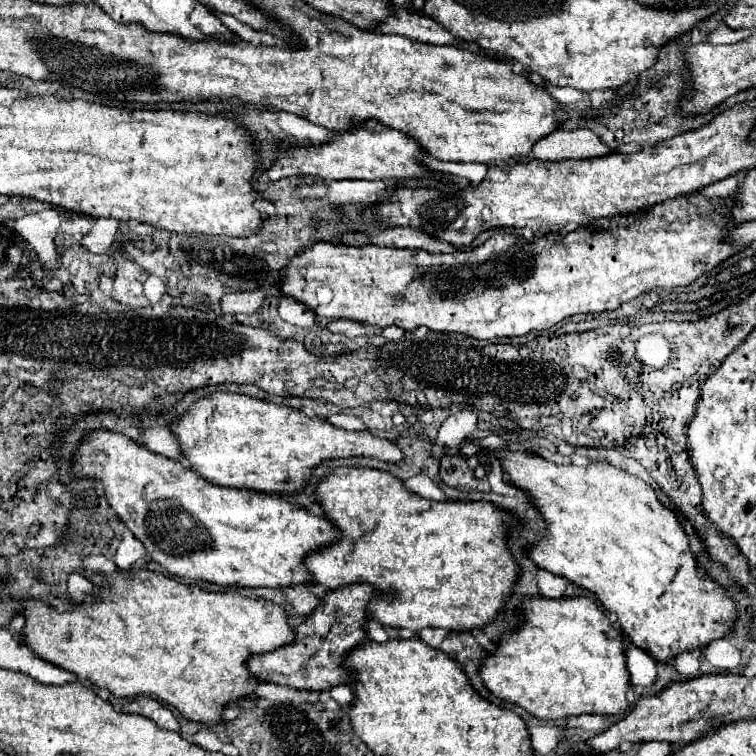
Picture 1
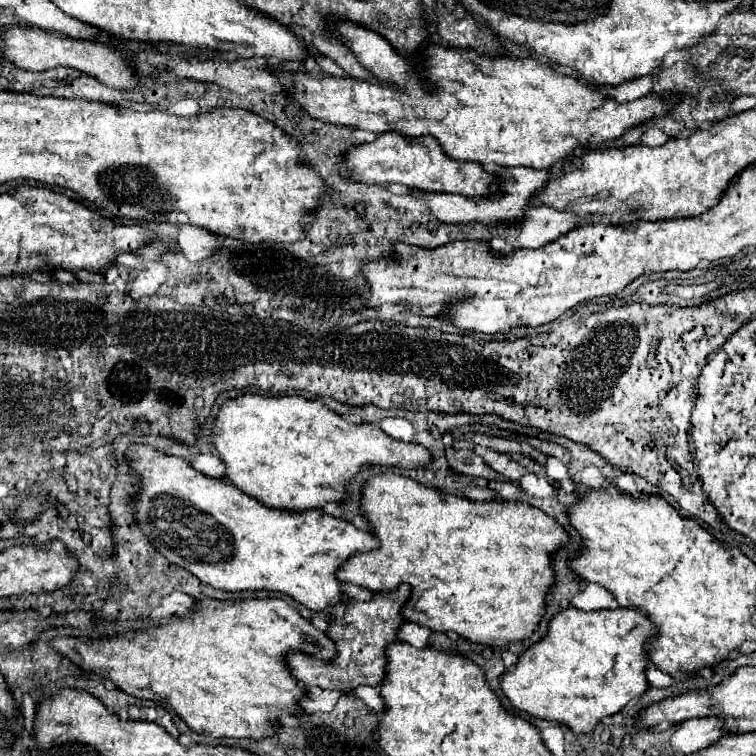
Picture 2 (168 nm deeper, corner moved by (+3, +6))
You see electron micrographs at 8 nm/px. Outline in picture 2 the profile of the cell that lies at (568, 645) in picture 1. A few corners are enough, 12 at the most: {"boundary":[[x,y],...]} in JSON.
{"boundary":[[560,610],[502,674],[514,708],[588,734],[648,690],[656,626]]}

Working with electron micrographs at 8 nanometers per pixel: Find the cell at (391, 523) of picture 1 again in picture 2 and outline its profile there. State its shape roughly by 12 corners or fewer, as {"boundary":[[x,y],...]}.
{"boundary":[[366,482],[382,546],[342,582],[408,582],[406,620],[502,648],[536,632],[570,542],[526,502]]}

